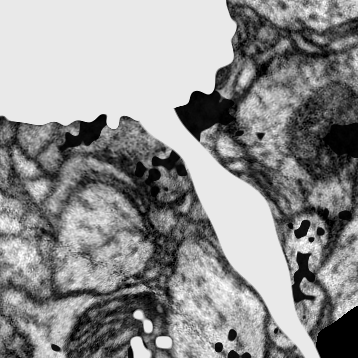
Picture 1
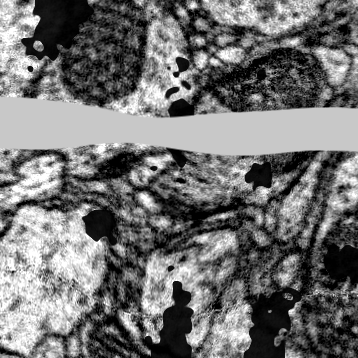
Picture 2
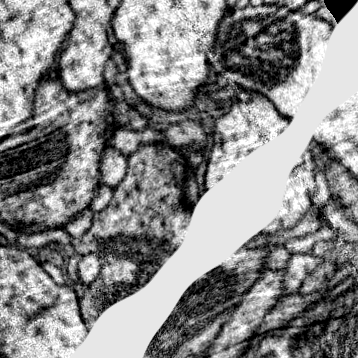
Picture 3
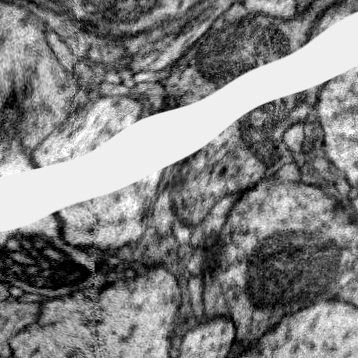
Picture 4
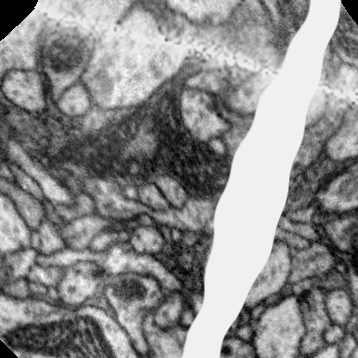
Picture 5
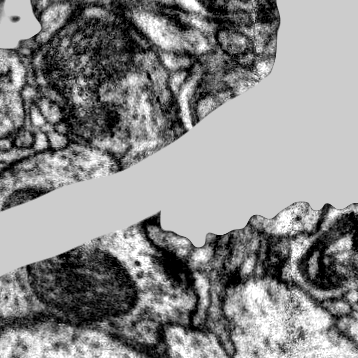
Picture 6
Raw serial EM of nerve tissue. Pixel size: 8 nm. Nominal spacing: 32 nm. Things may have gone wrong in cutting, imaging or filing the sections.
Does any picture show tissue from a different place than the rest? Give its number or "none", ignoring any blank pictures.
5

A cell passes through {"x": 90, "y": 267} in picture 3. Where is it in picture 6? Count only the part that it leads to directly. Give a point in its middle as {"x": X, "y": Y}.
{"x": 49, "y": 111}

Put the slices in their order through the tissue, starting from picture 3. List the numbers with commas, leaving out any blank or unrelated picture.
3, 1, 4, 2, 6

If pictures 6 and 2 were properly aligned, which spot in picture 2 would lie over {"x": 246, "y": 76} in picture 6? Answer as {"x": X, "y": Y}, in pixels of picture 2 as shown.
{"x": 241, "y": 291}

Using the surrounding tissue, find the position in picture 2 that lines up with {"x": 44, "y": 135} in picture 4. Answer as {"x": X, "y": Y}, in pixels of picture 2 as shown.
{"x": 204, "y": 346}

